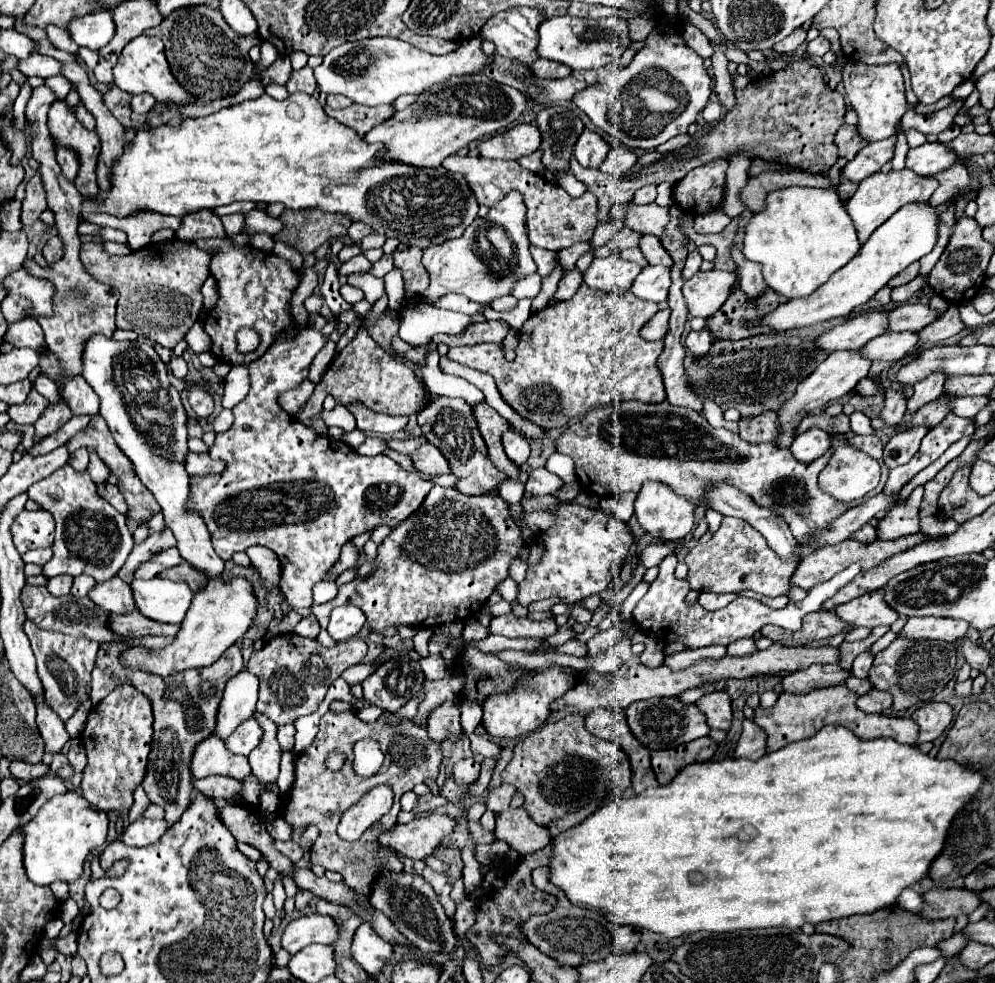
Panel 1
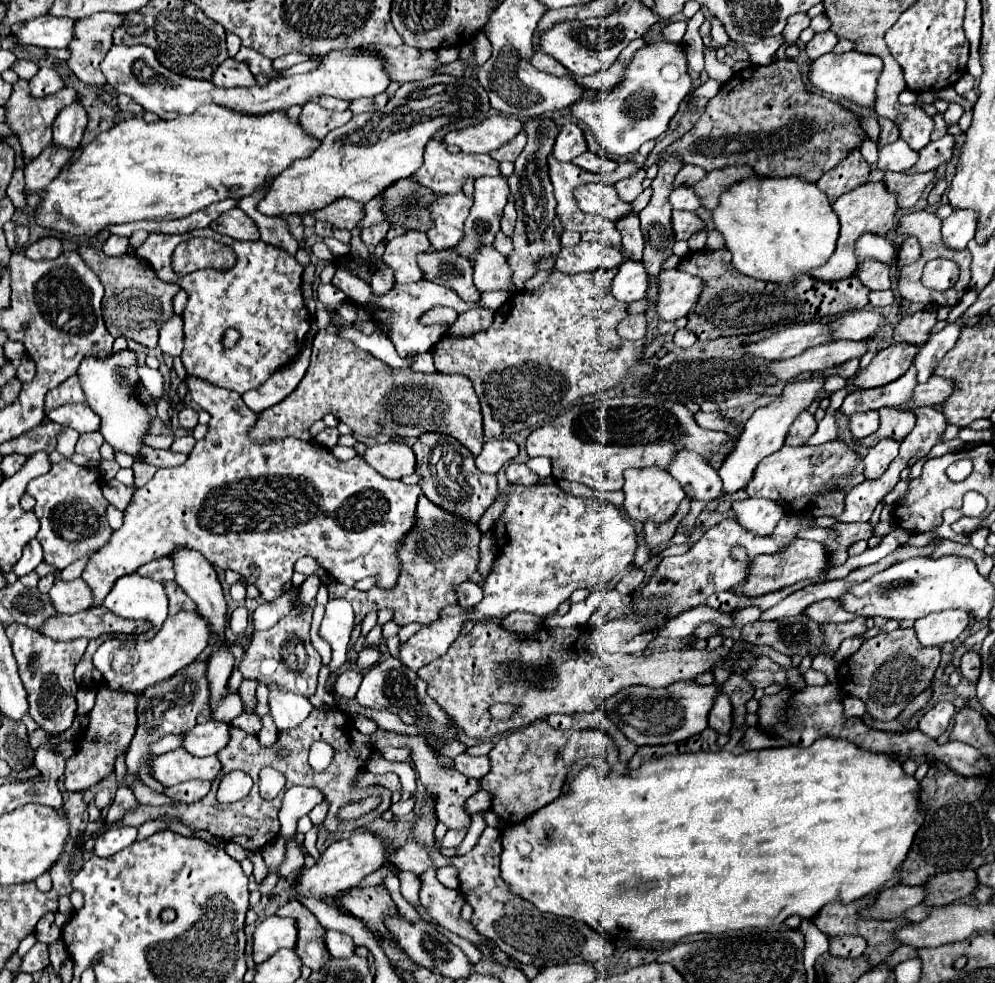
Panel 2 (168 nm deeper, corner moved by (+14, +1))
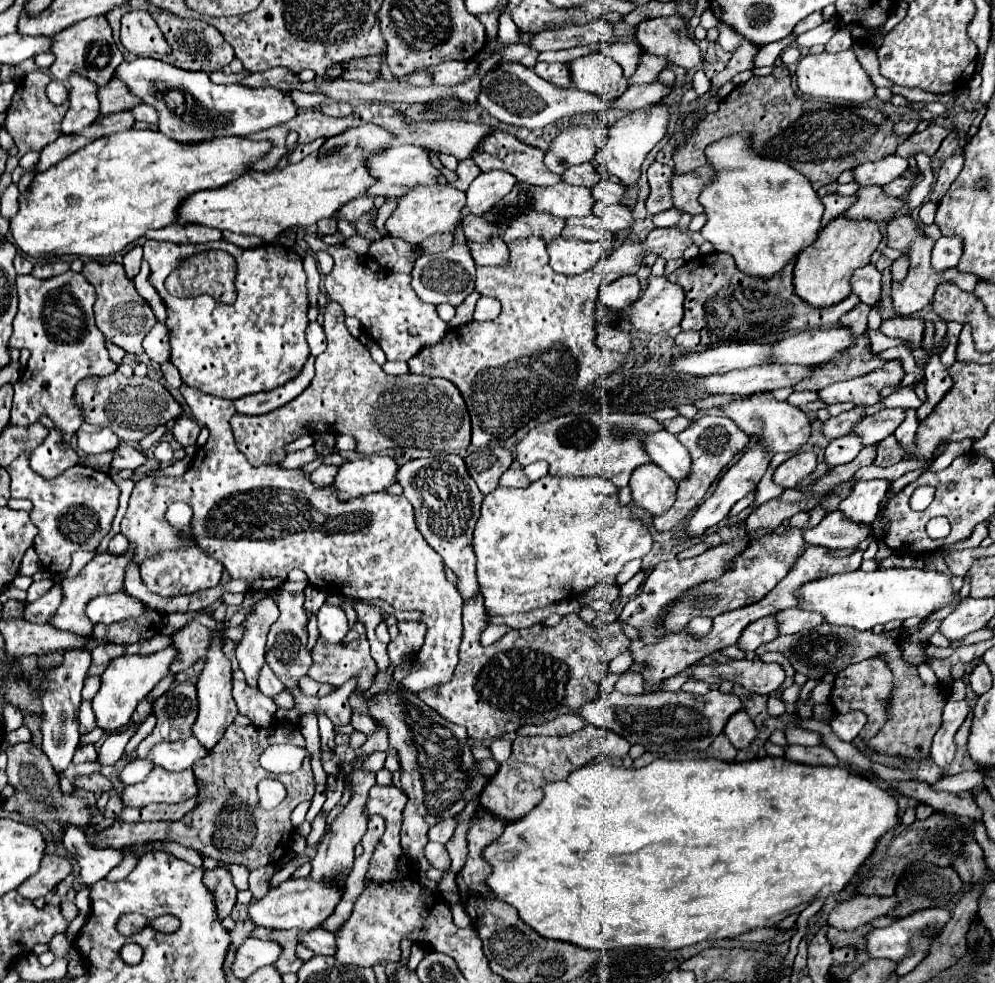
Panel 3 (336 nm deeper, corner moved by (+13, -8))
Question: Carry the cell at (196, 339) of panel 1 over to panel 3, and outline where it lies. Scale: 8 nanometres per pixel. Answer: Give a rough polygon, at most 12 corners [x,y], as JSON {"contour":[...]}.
{"contour":[[158,322],[143,340],[153,362],[171,360],[169,330]]}

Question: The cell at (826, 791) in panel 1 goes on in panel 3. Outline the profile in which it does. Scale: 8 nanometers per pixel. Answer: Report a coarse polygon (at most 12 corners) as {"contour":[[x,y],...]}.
{"contour":[[609,762],[487,846],[541,936],[679,950],[841,892],[843,766]]}

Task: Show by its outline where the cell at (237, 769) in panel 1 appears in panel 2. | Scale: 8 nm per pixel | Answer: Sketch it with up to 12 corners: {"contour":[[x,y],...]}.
{"contour":[[182,747],[152,759],[150,775],[172,787],[212,781],[216,755],[194,757]]}

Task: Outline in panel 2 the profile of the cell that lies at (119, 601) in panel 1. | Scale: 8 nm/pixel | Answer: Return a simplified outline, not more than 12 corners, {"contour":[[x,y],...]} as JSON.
{"contour":[[56,577],[48,591],[56,613],[80,613],[92,591],[80,579]]}

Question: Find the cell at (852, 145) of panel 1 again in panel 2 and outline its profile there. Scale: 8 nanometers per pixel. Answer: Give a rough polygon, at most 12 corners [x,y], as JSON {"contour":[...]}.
{"contour":[[856,149],[816,185],[830,203],[866,183],[870,165]]}

